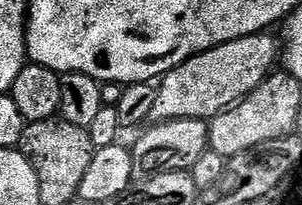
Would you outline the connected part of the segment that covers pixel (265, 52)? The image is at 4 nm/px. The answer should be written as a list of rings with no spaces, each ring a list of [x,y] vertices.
[[[265,31],[263,33],[255,33],[249,37],[243,37],[242,39],[234,39],[230,43],[222,43],[218,47],[213,49],[207,49],[205,53],[196,53],[190,59],[186,59],[178,67],[174,67],[169,73],[164,74],[163,77],[159,78],[158,84],[156,85],[156,98],[154,99],[154,107],[150,107],[150,115],[148,121],[155,123],[158,121],[169,121],[170,119],[198,119],[199,121],[208,121],[211,118],[216,117],[219,113],[223,113],[226,109],[231,109],[232,106],[238,102],[244,100],[245,97],[249,97],[250,94],[262,84],[262,82],[269,77],[273,72],[274,66],[278,61],[278,41],[272,38],[271,32]]]

